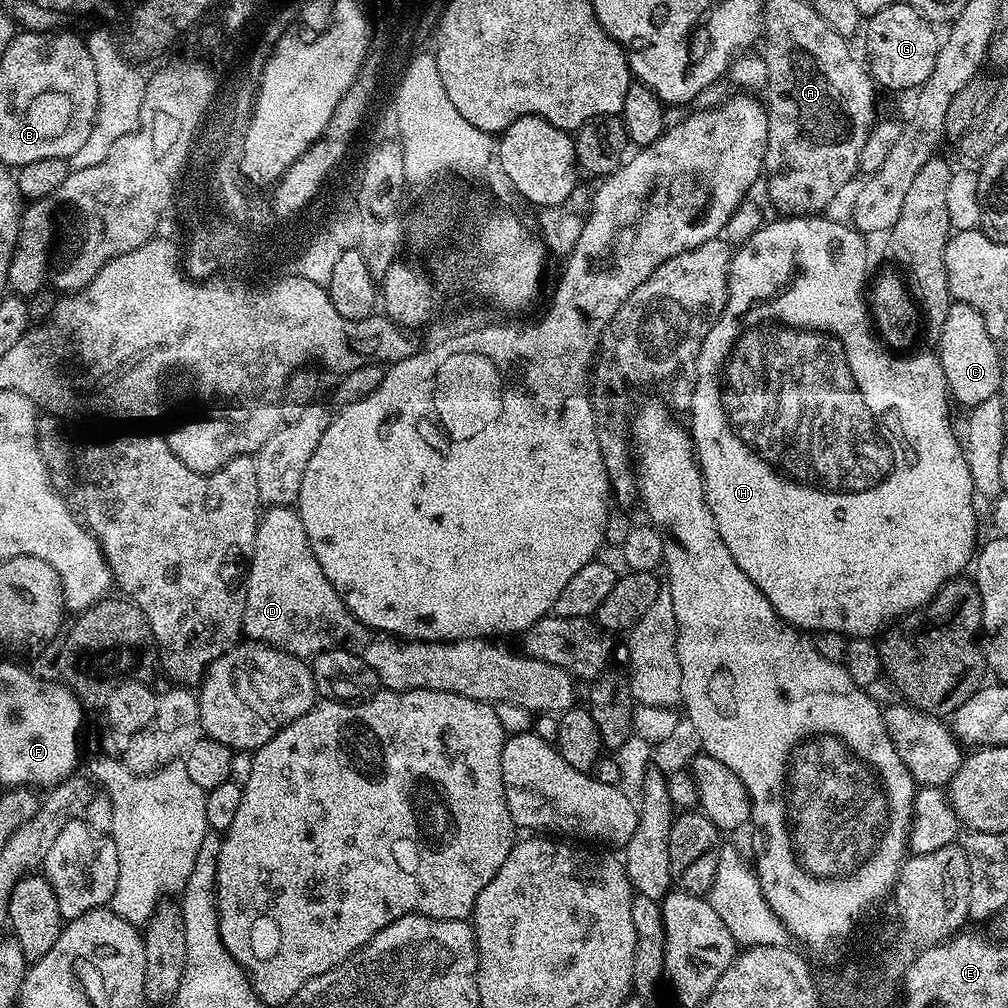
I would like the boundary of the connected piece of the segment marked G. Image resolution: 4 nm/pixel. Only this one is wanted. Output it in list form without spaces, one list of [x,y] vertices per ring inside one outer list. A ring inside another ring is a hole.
[[[906,2],[888,4],[881,12],[873,14],[872,21],[869,24],[867,21],[866,32],[867,28],[866,68],[881,89],[893,88],[896,92],[903,88],[916,90],[931,77],[934,64],[938,62],[942,40],[936,37],[937,29],[923,16],[919,7]]]

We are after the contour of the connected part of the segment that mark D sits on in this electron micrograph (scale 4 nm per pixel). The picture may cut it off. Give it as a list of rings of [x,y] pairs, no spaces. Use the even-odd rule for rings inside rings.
[[[292,506],[269,507],[258,525],[259,544],[260,549],[252,556],[252,573],[248,576],[252,589],[248,592],[248,600],[246,596],[246,607],[242,612],[243,631],[245,628],[253,641],[301,658],[315,658],[318,653],[332,652],[335,648],[355,649],[356,639],[365,635],[366,629],[342,602],[330,578],[322,574],[322,566],[306,538],[306,526],[302,526],[299,511]]]

